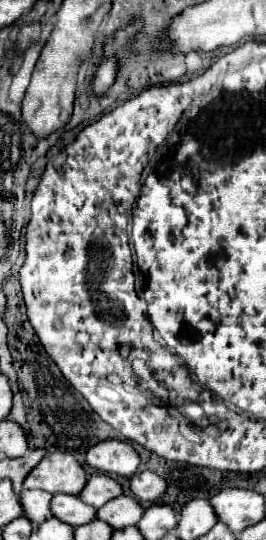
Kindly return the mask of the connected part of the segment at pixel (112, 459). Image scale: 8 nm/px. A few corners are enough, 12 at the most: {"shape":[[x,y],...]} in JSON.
{"shape":[[104,440],[86,464],[108,476],[130,478],[140,456],[128,442]]}

